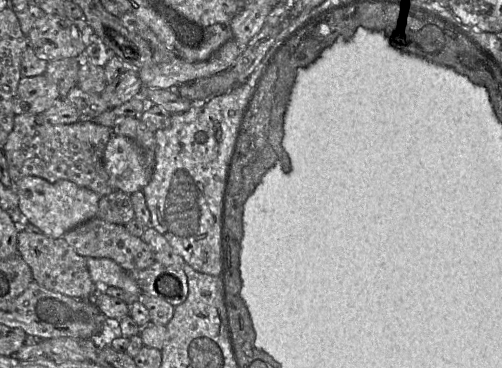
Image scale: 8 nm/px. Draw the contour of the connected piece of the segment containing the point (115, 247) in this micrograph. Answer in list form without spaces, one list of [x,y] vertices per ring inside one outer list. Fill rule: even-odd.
[[[97,216],[69,230],[63,238],[79,255],[111,259],[125,271],[146,269],[155,262],[150,246],[141,237],[130,234],[125,225],[110,223]]]

